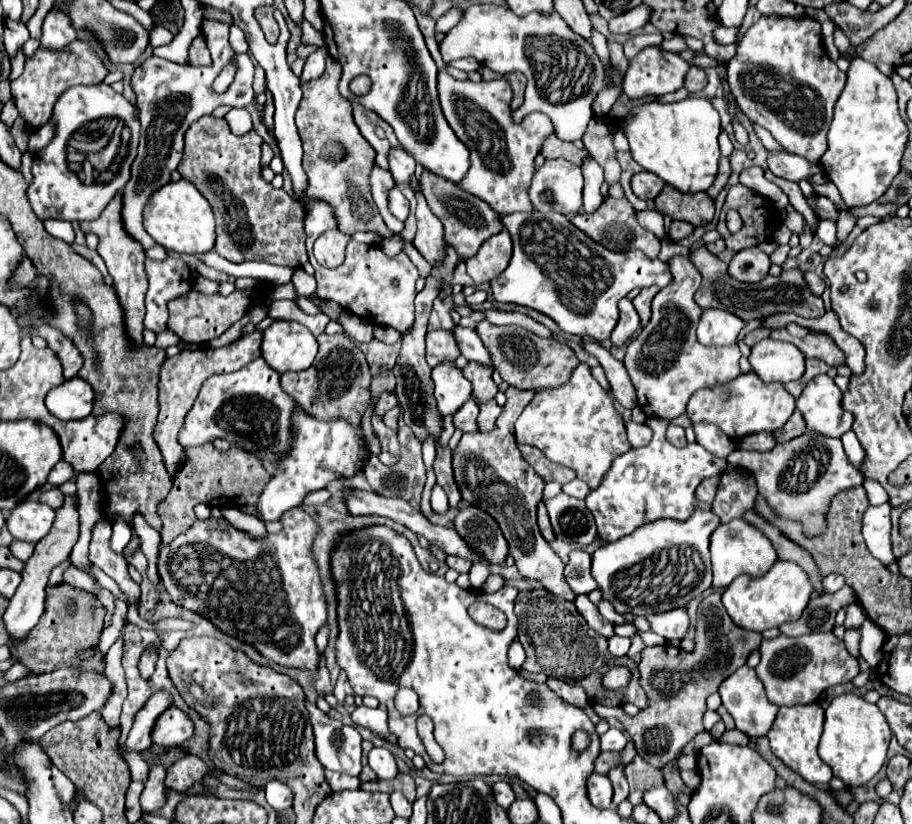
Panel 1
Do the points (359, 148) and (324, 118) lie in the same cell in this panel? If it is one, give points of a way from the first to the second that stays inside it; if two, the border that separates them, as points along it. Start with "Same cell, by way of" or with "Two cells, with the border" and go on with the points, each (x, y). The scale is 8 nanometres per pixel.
Same cell, by way of (339, 135)

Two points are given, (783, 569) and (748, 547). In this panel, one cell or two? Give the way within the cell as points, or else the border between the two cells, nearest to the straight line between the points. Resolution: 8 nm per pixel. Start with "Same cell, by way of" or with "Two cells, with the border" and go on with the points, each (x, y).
Two cells, with the border (724, 587), (730, 586), (737, 576), (743, 574), (748, 574), (755, 578), (763, 576), (778, 559)

